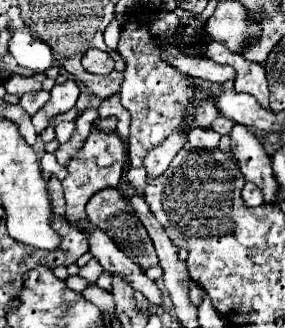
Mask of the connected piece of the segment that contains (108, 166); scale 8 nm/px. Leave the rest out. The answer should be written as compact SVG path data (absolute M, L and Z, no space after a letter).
M91 125L91 133L83 145L83 149L71 159L71 163L67 165L67 177L61 181L63 183L63 191L65 191L65 201L67 201L67 221L75 223L75 225L85 225L87 223L87 215L85 215L85 205L89 201L89 197L105 187L117 187L123 175L123 169L127 165L127 149L125 149L125 141L119 137L117 129L109 131L109 135L105 135L105 131L97 131L97 125Z

